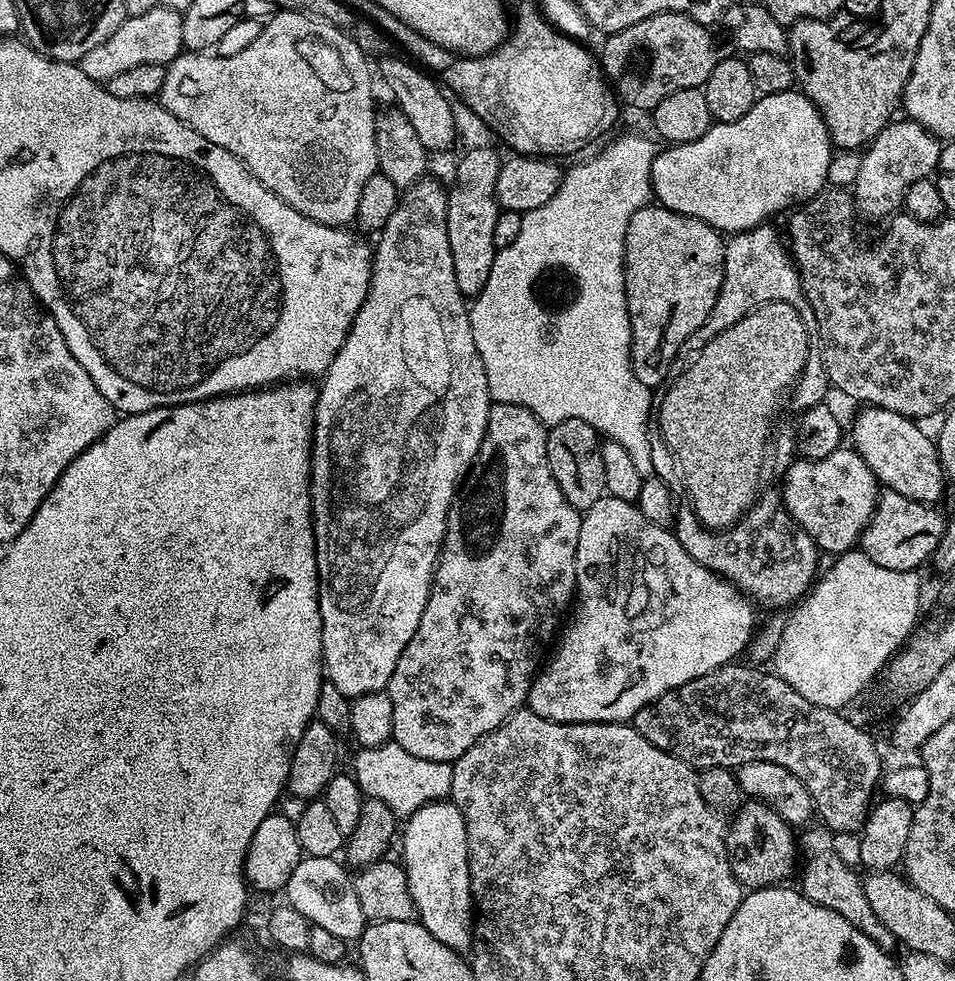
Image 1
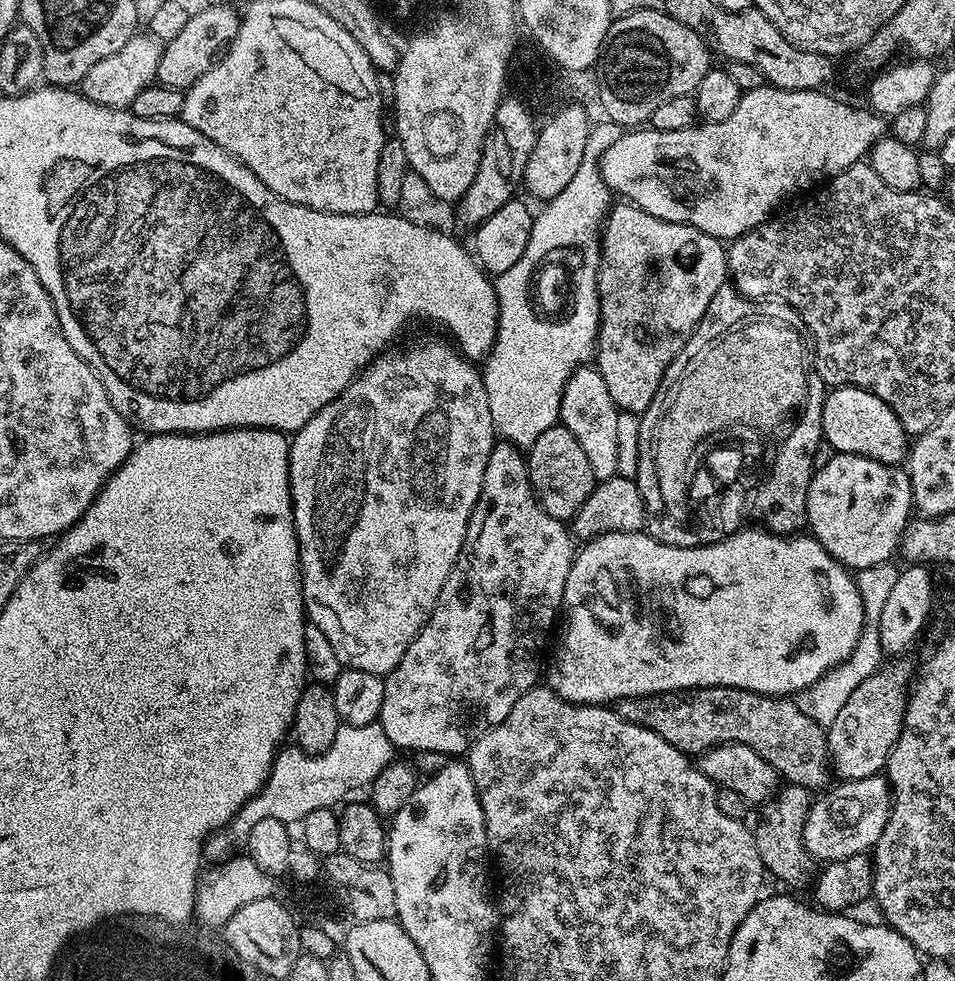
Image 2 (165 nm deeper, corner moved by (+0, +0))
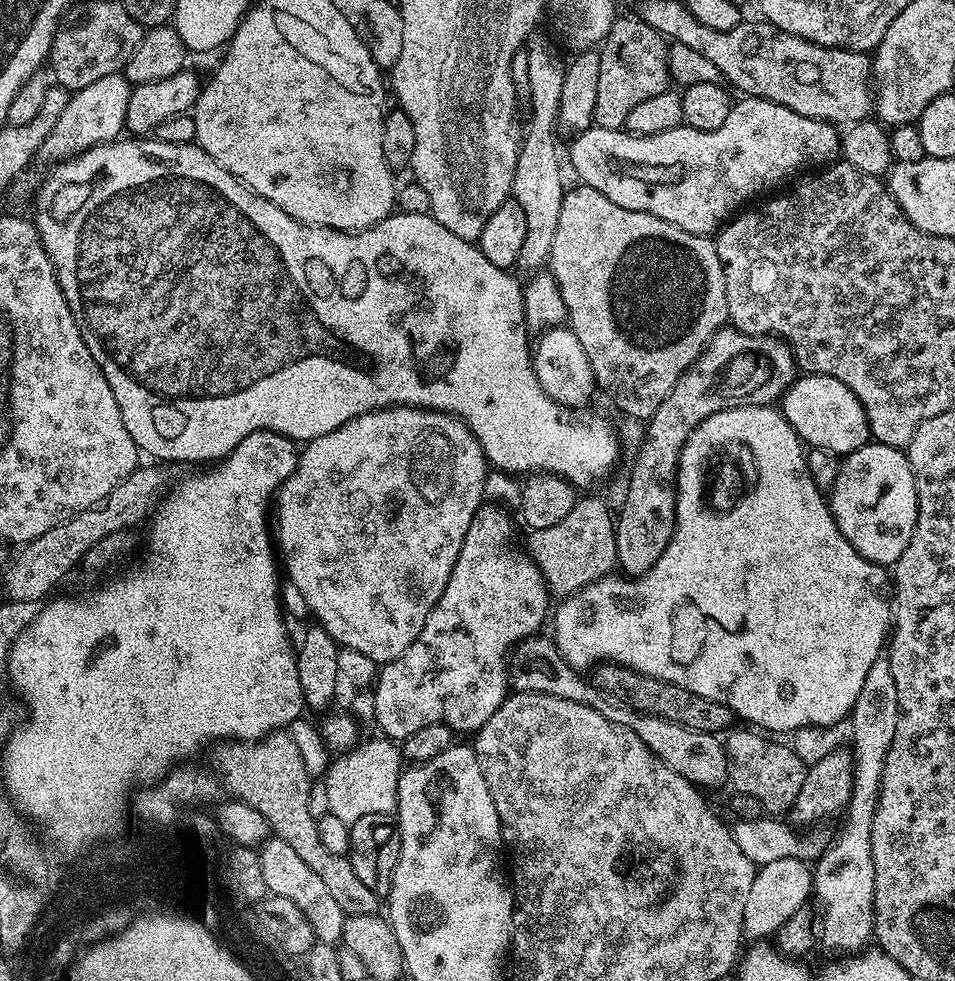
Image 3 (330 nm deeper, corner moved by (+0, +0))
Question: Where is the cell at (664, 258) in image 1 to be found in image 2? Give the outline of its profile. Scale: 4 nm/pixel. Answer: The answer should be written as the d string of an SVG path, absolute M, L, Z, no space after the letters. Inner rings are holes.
M620 202L609 211L600 237L600 269L596 289L600 295L600 332L596 336L595 367L610 390L621 412L639 414L650 406L650 398L662 383L666 366L678 358L678 350L686 346L686 338L694 334L710 298L729 279L728 253L725 245L692 224L666 222L646 214L631 202Z

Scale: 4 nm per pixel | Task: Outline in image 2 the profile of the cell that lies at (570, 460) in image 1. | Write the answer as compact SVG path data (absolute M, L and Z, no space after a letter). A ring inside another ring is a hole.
M557 422L550 430L538 434L531 448L527 449L526 459L532 489L535 490L546 514L565 522L571 521L572 517L578 514L582 502L590 498L598 483L578 438L574 438L570 430L566 430L563 424Z

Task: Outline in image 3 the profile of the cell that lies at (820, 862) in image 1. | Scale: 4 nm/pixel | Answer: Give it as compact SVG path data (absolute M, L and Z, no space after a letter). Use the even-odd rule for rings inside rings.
M756 730L736 731L729 731L726 736L730 784L736 787L735 791L739 795L758 798L765 813L787 813L794 798L798 798L798 790L802 790L802 782L806 782L808 765L802 762L802 758L798 758L798 754L794 754L794 750L787 743L779 744L776 741L779 739L769 738Z

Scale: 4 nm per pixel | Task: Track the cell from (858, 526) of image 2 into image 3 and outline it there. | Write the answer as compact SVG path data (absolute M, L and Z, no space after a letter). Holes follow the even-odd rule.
M875 442L863 444L858 450L848 453L839 461L836 469L836 481L830 489L830 507L832 520L838 526L838 530L842 530L850 546L854 546L854 550L858 550L862 558L875 564L895 565L914 534L918 518L916 476L912 472L907 455L899 448Z

